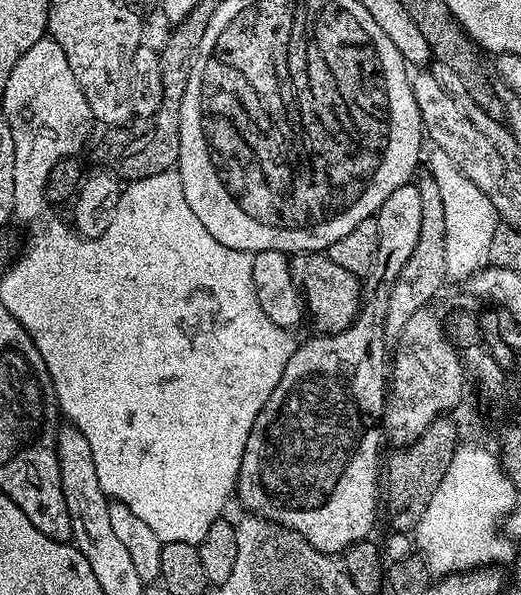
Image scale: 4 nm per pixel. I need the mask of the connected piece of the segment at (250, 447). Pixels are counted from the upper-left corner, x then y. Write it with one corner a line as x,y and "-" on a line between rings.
414,182
401,185
385,197
381,209
374,216
377,221
377,253
373,257
371,272
365,276
361,283
361,302
359,311
355,314
355,319
345,328
332,335
316,334
316,339
307,339
296,346
294,353
289,357
285,365
285,373
281,373
281,381
277,381
277,389
269,393
269,401
257,413
257,421
253,421
253,429
249,433
249,441
245,445
245,453
241,457
241,469
239,470
239,480
235,483
235,495
243,502
243,511
252,515
260,515
263,519
268,519
274,523
280,523
285,529
296,531
313,549
323,551
327,555
338,556
347,550
349,545
357,541
368,538
372,533
371,526
375,523
375,498
381,495
381,455
379,459
379,439
381,443
381,431
378,426
371,424
371,414
376,414
377,409
382,408
384,396
375,395
371,387
364,391
355,391
351,384
351,379
383,379
389,375
389,343
383,333
383,318
389,313
389,293
405,265
409,261
409,253
413,253
413,248
417,245
417,233
421,233
421,193

